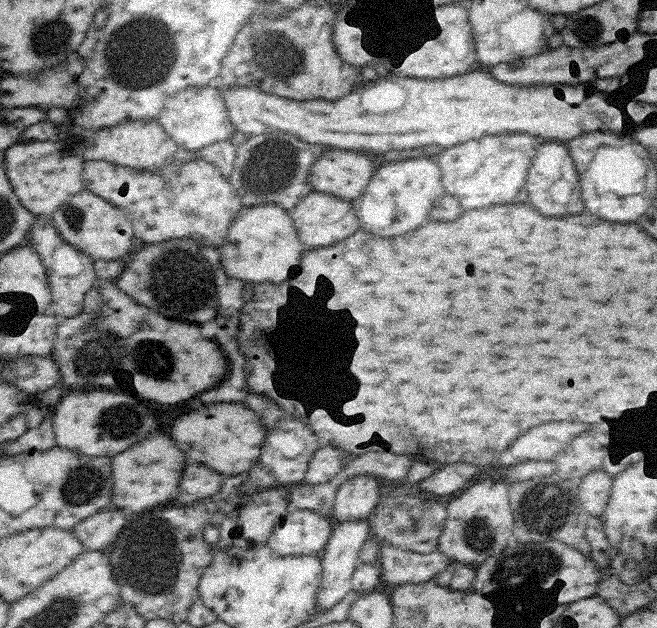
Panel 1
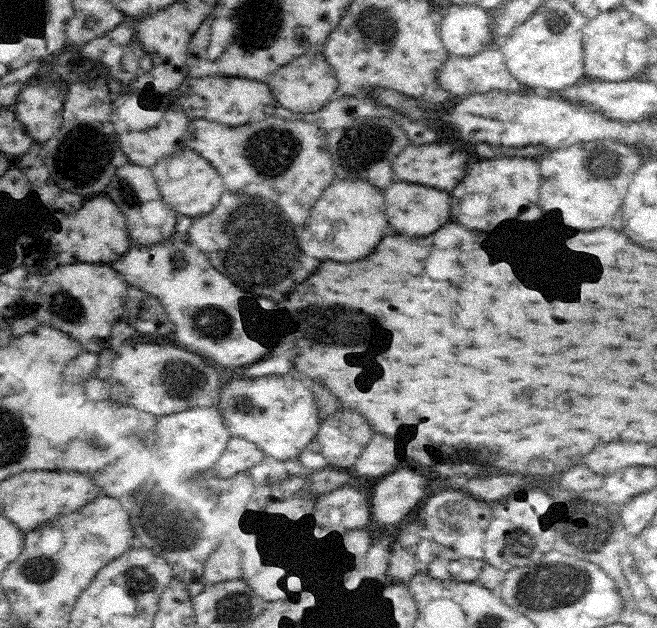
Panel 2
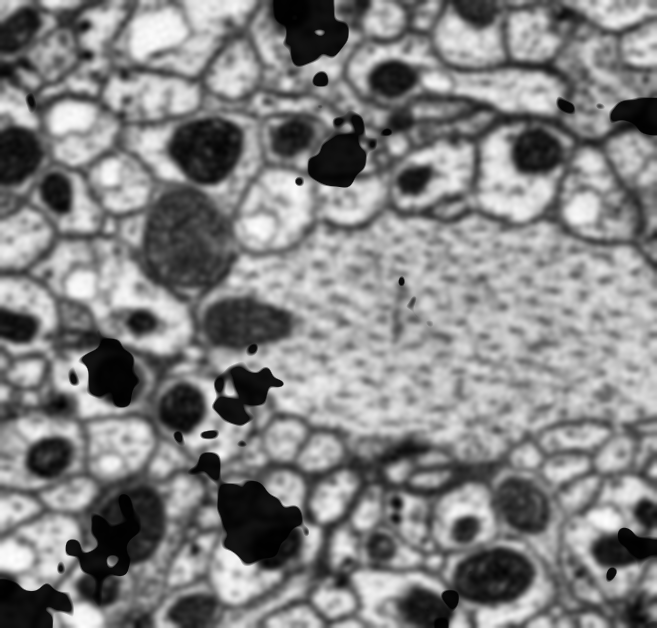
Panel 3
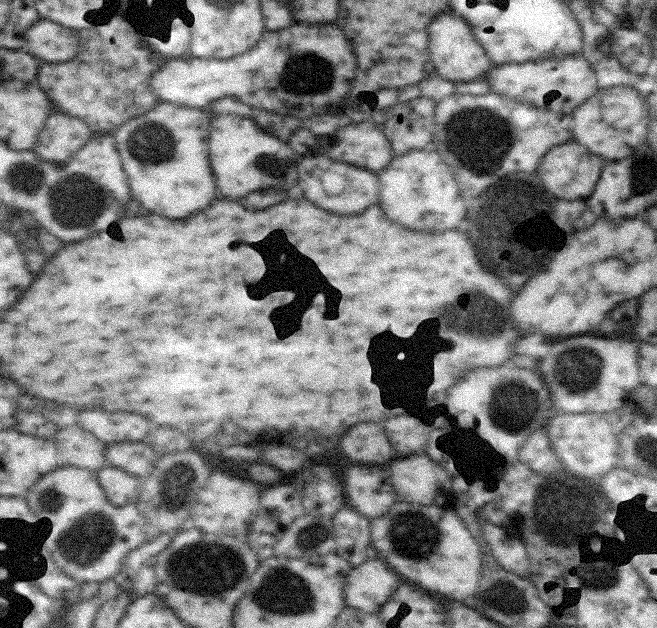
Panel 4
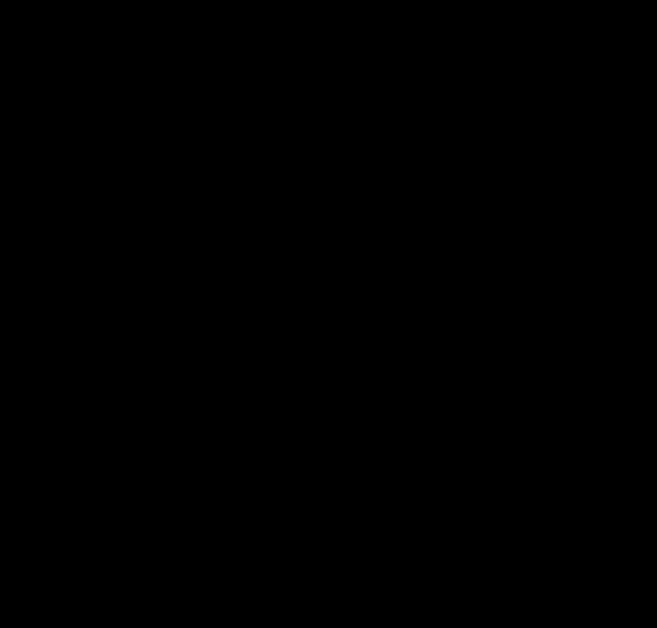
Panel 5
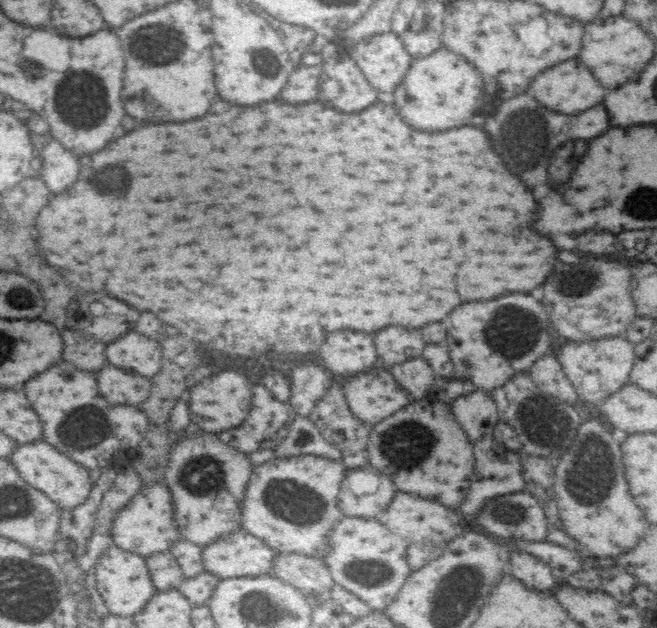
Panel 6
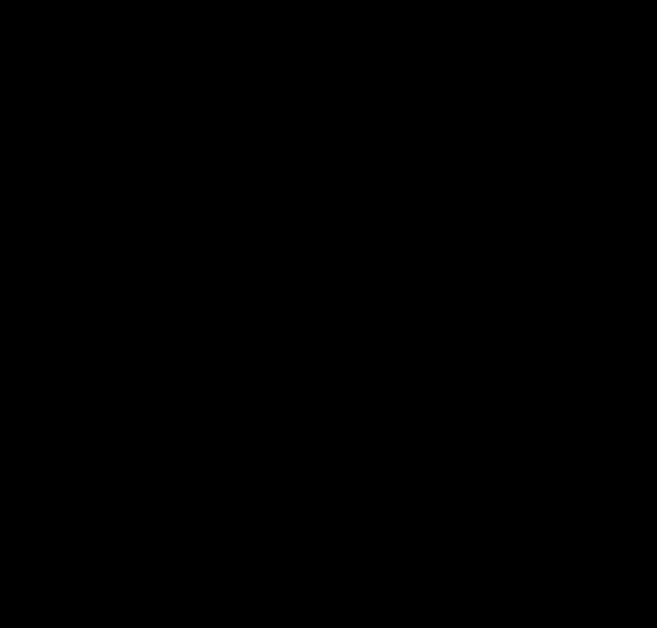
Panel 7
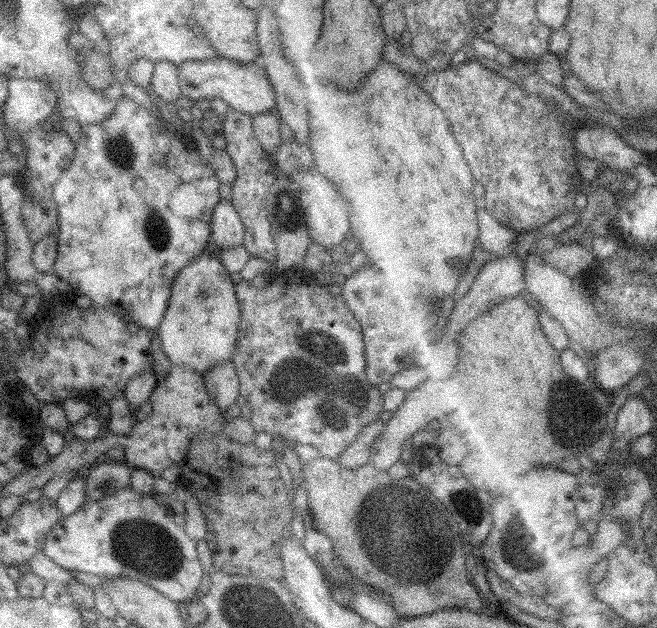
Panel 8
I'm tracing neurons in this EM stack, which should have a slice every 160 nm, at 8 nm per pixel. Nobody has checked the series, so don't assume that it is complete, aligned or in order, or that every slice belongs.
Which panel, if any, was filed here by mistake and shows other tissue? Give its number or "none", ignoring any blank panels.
8

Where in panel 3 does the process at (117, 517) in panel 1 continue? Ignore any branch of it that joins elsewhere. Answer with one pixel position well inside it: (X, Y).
(75, 495)

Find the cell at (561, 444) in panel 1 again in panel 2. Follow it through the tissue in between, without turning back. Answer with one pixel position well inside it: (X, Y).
(607, 458)

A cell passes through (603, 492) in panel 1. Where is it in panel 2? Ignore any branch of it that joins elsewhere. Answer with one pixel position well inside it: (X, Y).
(634, 516)

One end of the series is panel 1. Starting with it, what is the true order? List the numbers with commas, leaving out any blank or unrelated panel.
1, 2, 3, 4, 6

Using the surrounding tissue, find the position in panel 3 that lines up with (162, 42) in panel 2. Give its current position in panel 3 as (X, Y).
(89, 47)

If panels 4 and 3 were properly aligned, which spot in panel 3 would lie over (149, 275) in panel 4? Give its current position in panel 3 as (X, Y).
(541, 282)

